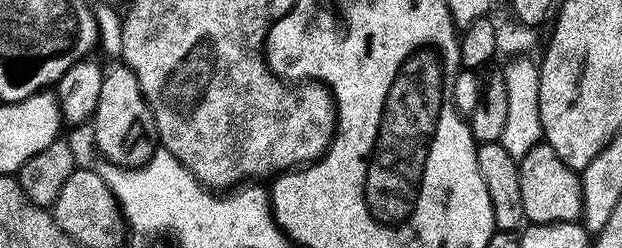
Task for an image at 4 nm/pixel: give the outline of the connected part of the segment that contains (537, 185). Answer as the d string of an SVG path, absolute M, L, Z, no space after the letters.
M540 142L518 159L521 178L521 202L525 205L525 217L531 224L576 223L582 217L582 182L580 173L565 166L561 158L545 142Z

